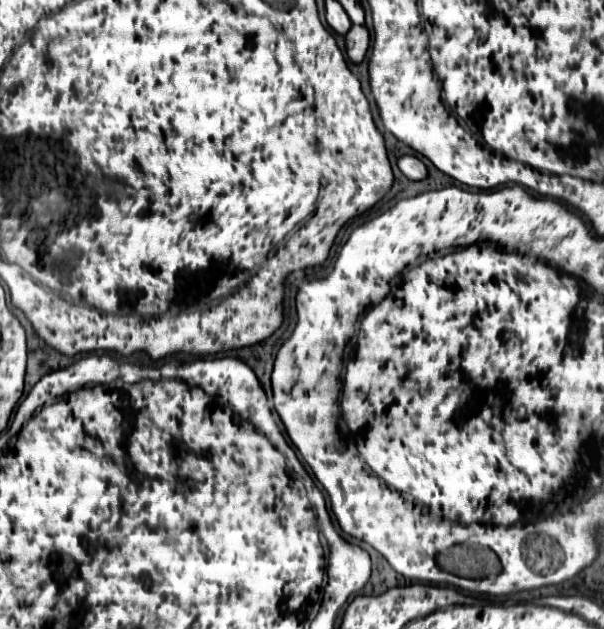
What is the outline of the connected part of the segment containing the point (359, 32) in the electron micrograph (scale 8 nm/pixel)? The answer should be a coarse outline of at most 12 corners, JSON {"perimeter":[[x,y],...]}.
{"perimeter":[[365,26],[345,34],[347,56],[359,64],[369,48]]}

